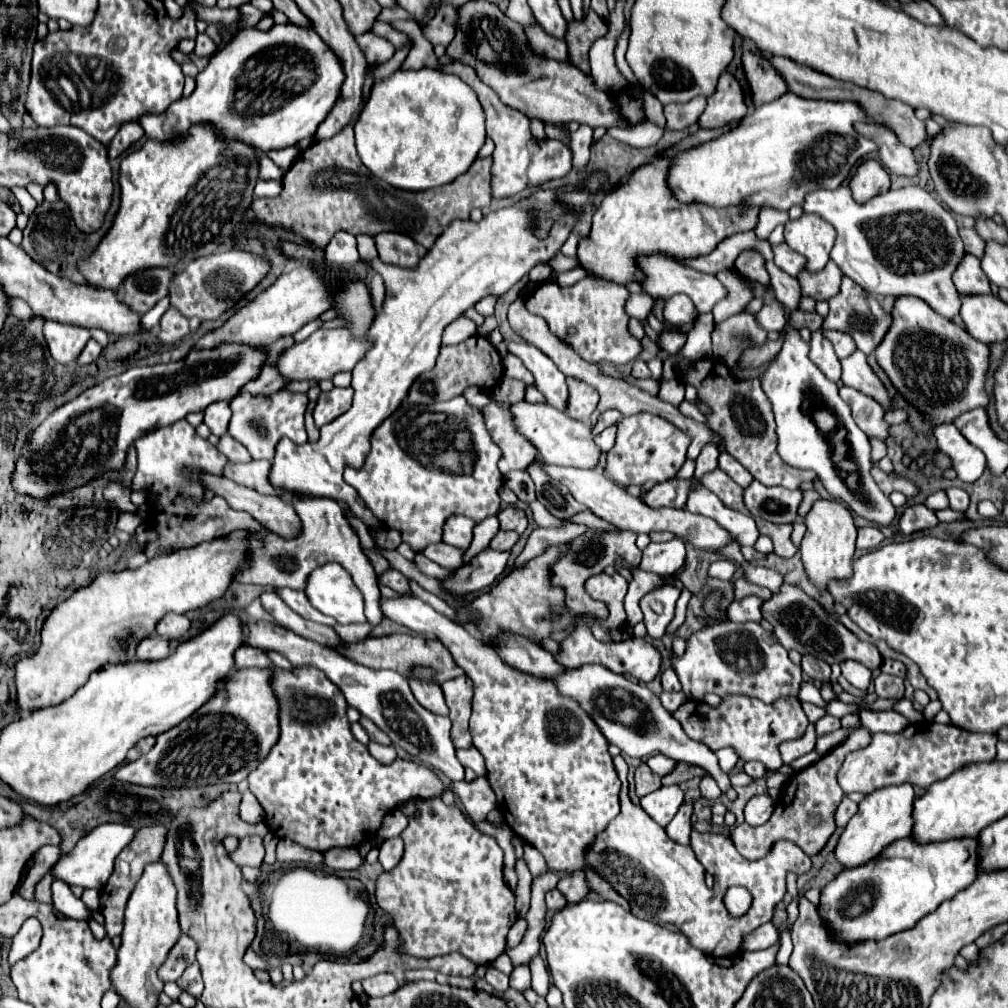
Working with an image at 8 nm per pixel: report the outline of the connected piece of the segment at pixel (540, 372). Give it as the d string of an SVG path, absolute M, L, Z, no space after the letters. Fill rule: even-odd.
M508 343L508 351L518 355L522 363L530 369L530 373L534 375L534 385L546 397L546 401L552 407L566 411L568 385L566 385L564 373L556 367L556 363L548 355L544 355L540 349L526 343Z

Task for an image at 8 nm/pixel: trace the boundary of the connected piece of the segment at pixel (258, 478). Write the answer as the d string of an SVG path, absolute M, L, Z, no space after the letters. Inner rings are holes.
M248 461L248 463L226 463L224 467L224 475L240 485L246 485L250 489L256 489L258 493L272 493L278 497L284 497L284 493L280 493L280 489L272 489L272 485L268 485L268 469L270 469L270 461Z

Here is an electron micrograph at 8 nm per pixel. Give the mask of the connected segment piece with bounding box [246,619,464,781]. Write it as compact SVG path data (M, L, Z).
M248 621L246 623L246 645L260 647L260 649L272 649L284 655L292 665L312 665L326 673L326 677L338 685L338 689L344 693L346 703L354 709L358 709L364 717L370 717L390 739L394 745L400 745L406 749L412 757L426 763L432 769L442 771L452 781L464 779L464 767L454 755L454 745L450 739L450 719L434 715L418 705L418 701L412 697L412 691L408 687L408 681L400 677L396 671L384 669L374 671L364 665L358 665L338 651L324 647L312 639L306 639L302 635L296 635L294 631L280 627L270 621Z

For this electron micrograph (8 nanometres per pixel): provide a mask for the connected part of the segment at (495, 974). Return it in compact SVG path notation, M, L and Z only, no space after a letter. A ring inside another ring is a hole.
M488 965L488 971L486 971L486 981L498 991L498 993L504 993L508 989L508 975L500 973L498 969L494 969L492 965Z

